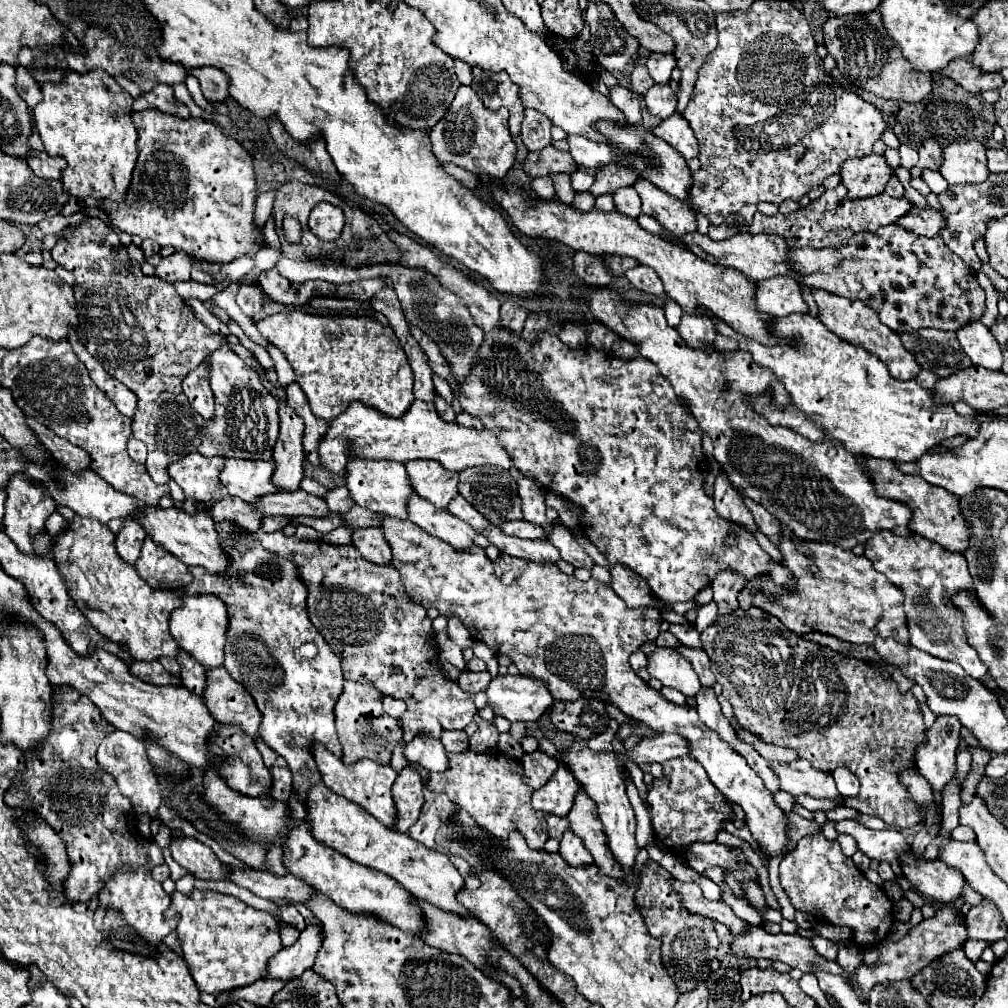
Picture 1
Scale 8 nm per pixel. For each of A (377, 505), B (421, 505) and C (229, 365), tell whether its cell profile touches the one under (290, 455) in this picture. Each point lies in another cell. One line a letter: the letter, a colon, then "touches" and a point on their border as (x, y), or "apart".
A: apart
B: apart
C: touches (279, 427)

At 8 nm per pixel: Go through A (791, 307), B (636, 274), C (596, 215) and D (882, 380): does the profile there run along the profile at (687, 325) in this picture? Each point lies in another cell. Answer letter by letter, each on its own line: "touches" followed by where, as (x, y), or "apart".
A: apart
B: apart
C: touches (698, 314)
D: touches (714, 325)

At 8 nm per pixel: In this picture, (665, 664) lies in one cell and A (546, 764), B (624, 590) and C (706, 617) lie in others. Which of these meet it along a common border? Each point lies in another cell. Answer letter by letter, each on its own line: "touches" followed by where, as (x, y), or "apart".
A: apart
B: apart
C: apart

